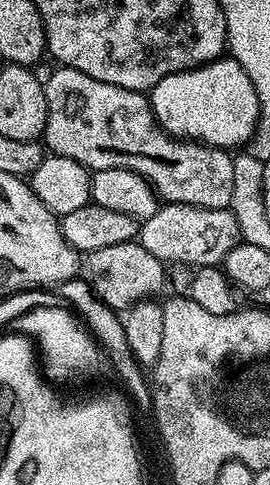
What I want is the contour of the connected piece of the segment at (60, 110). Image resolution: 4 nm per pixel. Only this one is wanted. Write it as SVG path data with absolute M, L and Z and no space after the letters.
M58 66L56 70L51 72L49 80L46 78L43 83L45 88L45 104L47 105L43 143L52 154L71 157L71 161L79 161L84 167L88 167L90 172L102 171L103 169L127 169L128 171L134 171L135 174L141 175L149 181L154 191L157 192L158 200L165 203L182 203L183 205L202 207L203 209L226 209L229 207L231 193L234 188L234 166L232 164L234 156L226 148L208 147L205 143L195 143L187 139L177 139L174 135L168 135L157 124L157 119L153 115L153 110L149 104L148 94L132 91L131 89L123 89L119 85L107 85L107 81L95 81L95 77L87 77L87 73L79 73L79 69Z

